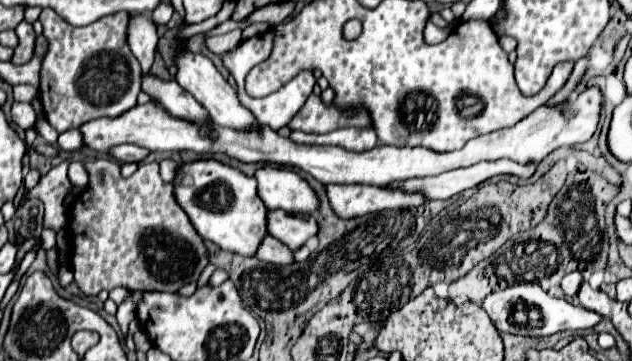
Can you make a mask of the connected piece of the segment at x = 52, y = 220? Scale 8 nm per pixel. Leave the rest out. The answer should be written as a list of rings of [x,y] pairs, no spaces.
[[[61,162],[59,166],[51,168],[39,180],[39,184],[31,190],[31,196],[41,200],[43,206],[45,206],[45,226],[55,228],[57,232],[61,232],[63,220],[65,220],[63,198],[67,194],[71,194],[71,196],[79,196],[81,194],[81,188],[77,188],[77,186],[73,186],[69,182],[67,166],[69,166],[69,162]]]

